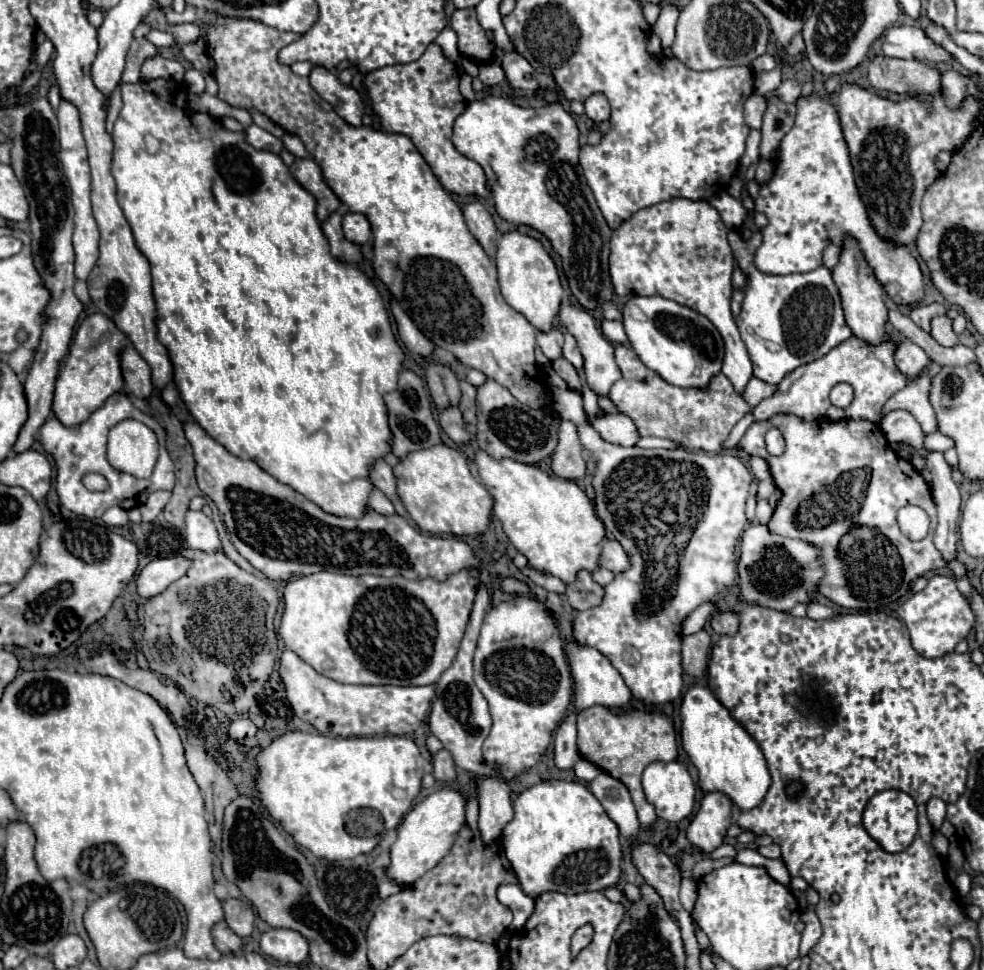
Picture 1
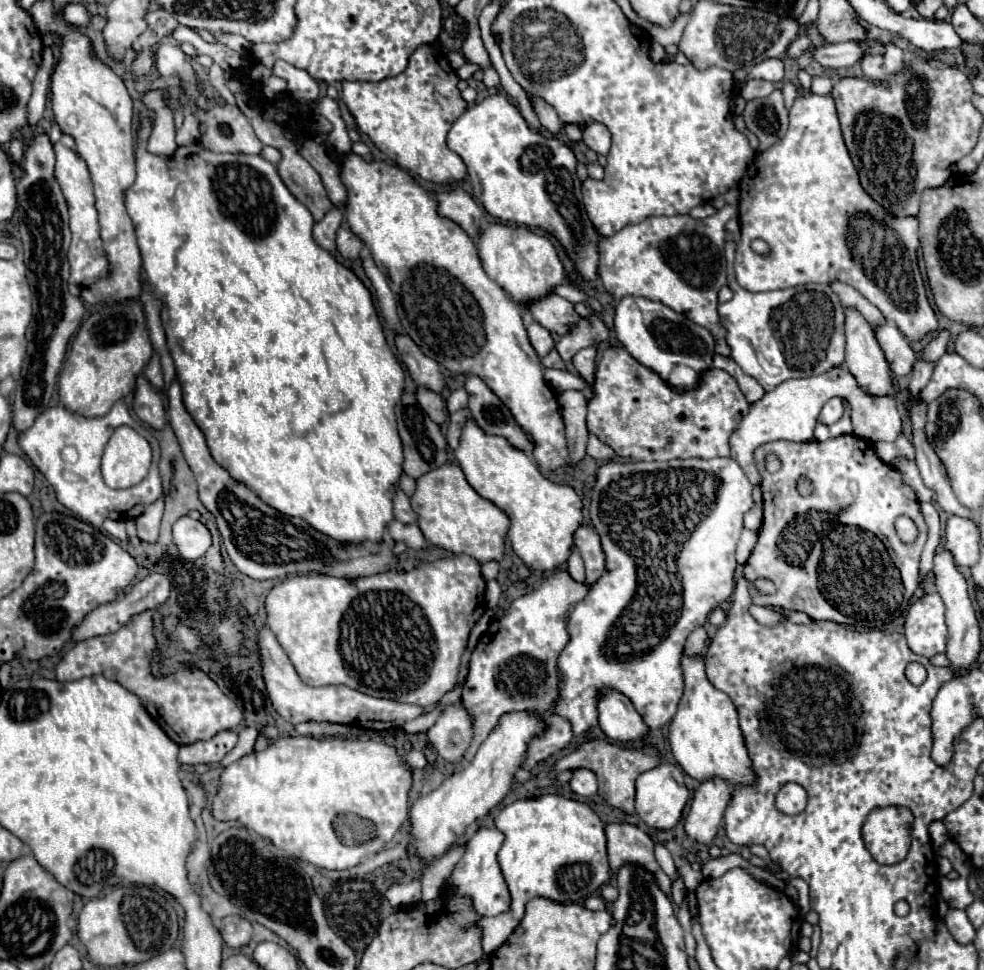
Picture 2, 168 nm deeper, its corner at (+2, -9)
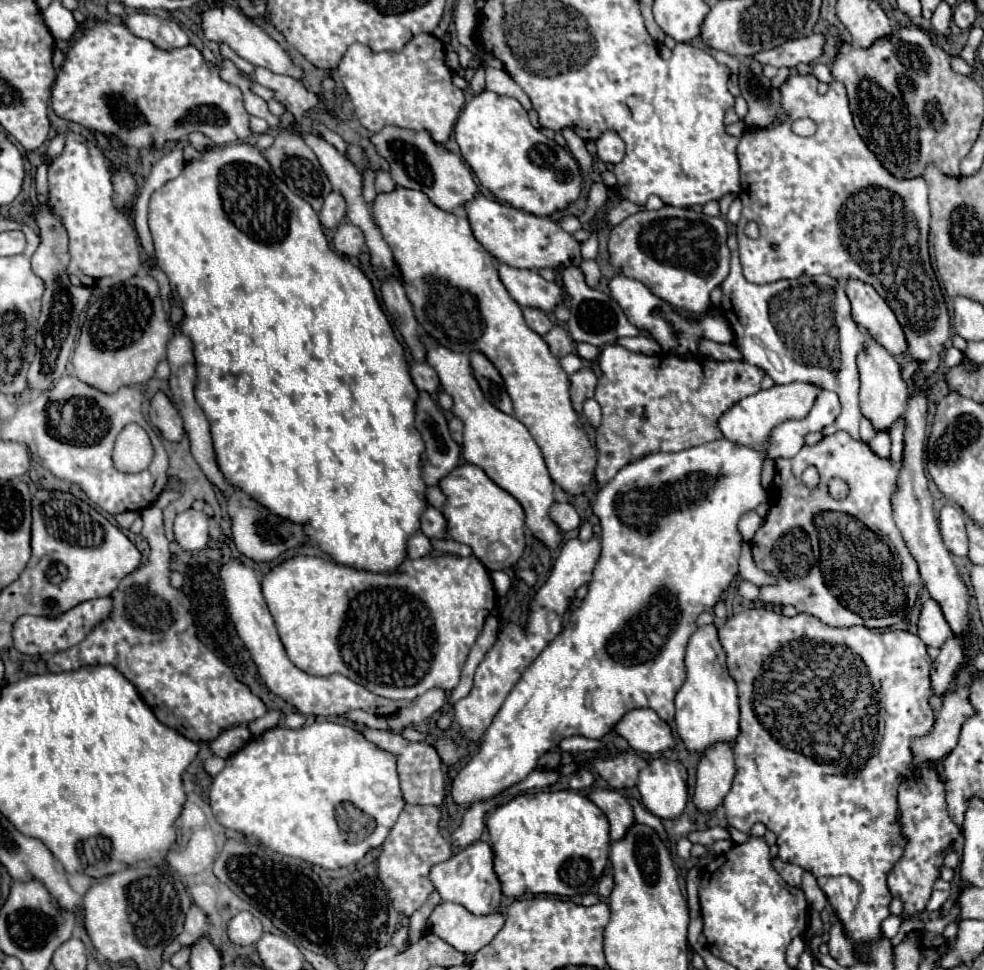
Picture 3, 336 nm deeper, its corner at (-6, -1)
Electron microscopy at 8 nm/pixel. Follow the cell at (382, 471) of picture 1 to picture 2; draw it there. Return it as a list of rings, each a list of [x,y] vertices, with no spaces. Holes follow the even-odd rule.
[[[396,489],[392,503],[394,503],[394,519],[398,519],[400,523],[414,523],[416,521],[416,515],[410,507],[408,495],[402,489]]]

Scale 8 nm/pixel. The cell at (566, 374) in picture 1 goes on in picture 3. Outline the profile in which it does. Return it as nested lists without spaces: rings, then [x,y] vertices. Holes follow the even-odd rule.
[[[554,325],[554,327],[544,335],[544,341],[550,345],[550,351],[552,351],[556,357],[564,357],[564,355],[568,355],[568,353],[574,351],[572,339],[568,337],[566,329],[562,329],[560,325]]]

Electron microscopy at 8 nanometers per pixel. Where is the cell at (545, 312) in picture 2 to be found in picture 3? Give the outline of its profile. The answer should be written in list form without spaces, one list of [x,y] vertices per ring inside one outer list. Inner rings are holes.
[[[498,263],[498,275],[510,297],[520,307],[534,307],[542,311],[552,311],[562,297],[562,289],[538,275],[538,271],[516,269]]]

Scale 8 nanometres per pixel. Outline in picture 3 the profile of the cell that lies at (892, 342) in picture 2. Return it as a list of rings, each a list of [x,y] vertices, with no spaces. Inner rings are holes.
[[[856,279],[844,281],[846,295],[852,303],[852,319],[858,327],[866,329],[872,339],[876,339],[888,353],[900,355],[908,349],[904,331],[886,305],[886,301],[872,289],[872,285]]]

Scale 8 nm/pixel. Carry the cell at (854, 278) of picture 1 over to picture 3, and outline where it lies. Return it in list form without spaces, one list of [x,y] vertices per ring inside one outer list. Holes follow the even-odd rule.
[[[868,335],[868,347],[858,355],[860,371],[860,411],[872,421],[876,431],[888,431],[894,421],[904,417],[908,403],[908,387],[900,377],[900,365],[896,359]]]

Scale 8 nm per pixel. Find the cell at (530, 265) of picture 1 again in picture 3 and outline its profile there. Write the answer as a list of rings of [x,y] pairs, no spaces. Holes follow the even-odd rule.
[[[478,193],[468,205],[464,205],[468,213],[470,227],[474,231],[474,237],[486,247],[486,251],[518,269],[540,269],[540,267],[570,267],[570,265],[580,265],[580,243],[566,233],[560,225],[554,225],[548,217],[536,217],[526,211],[514,209],[512,205],[498,203],[492,199],[486,199],[482,193]]]

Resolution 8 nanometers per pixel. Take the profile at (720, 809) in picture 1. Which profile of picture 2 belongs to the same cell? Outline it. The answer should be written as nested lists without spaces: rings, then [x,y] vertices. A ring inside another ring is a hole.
[[[722,779],[702,783],[692,799],[684,829],[690,839],[710,845],[722,825],[724,811],[732,799],[732,785]]]

